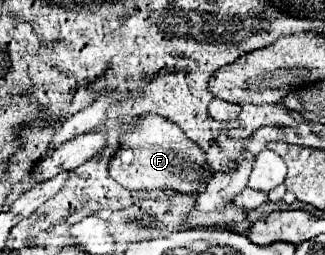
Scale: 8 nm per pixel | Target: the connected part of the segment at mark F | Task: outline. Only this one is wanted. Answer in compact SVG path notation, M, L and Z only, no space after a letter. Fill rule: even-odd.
M146 113L144 117L130 119L132 127L122 131L120 147L108 163L110 177L122 187L134 189L174 189L178 193L196 193L204 185L204 177L210 175L210 165L204 151L192 143L178 125L156 115Z

